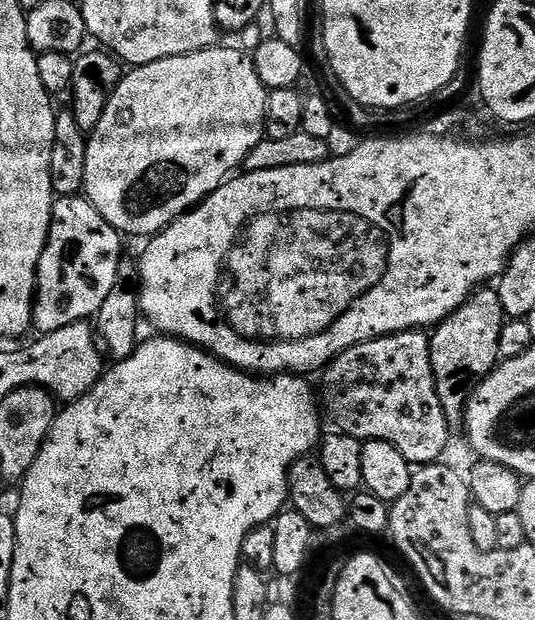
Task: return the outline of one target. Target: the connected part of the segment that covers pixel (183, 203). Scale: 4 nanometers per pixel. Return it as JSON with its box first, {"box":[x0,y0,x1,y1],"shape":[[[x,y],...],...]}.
{"box":[83,48,269,236],"shape":[[[239,48],[234,54],[208,54],[206,50],[198,50],[185,56],[167,57],[165,60],[154,61],[153,64],[137,66],[130,72],[124,73],[101,116],[101,124],[97,124],[97,128],[90,131],[85,156],[85,180],[83,181],[87,201],[93,204],[93,208],[97,208],[97,212],[101,212],[101,216],[105,216],[107,223],[114,230],[119,231],[120,235],[147,234],[146,236],[154,236],[162,232],[176,218],[198,206],[218,186],[223,185],[228,175],[242,167],[245,156],[249,156],[252,148],[258,142],[263,141],[265,137],[263,133],[265,104],[269,91],[261,84],[261,80],[257,76],[254,61],[248,55],[246,58],[244,54],[244,51]]]}

